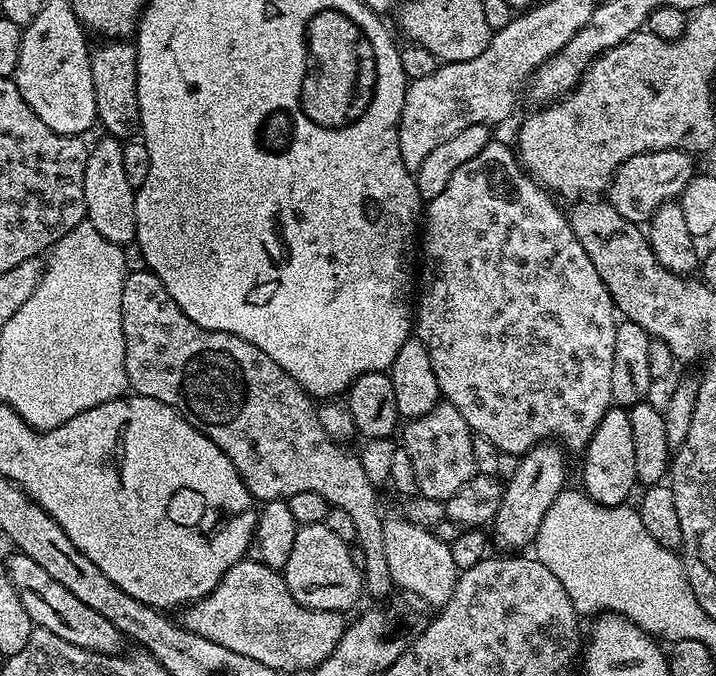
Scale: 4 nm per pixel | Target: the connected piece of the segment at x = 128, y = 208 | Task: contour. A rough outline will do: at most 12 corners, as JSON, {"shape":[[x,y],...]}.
{"shape":[[104,134],[86,158],[86,220],[106,242],[136,239],[124,144]]}

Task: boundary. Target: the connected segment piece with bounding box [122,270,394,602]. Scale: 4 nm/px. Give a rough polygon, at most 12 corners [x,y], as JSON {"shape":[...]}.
{"shape":[[129,271],[128,386],[234,462],[253,501],[322,494],[363,591],[394,592],[377,485],[313,397]]}

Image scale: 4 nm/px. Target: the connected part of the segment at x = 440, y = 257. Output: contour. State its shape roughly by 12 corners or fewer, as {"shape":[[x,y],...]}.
{"shape":[[509,145],[422,216],[414,336],[519,458],[613,407],[618,313]]}

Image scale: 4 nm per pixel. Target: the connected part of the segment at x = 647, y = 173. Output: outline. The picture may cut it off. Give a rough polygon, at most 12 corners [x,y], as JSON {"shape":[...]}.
{"shape":[[678,148],[622,162],[606,199],[647,225],[697,175]]}

